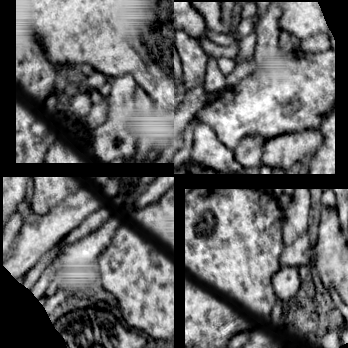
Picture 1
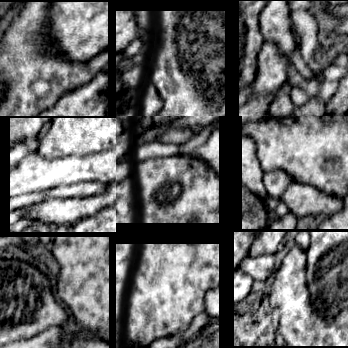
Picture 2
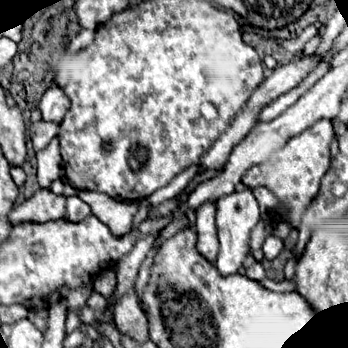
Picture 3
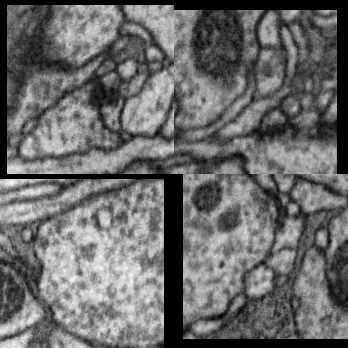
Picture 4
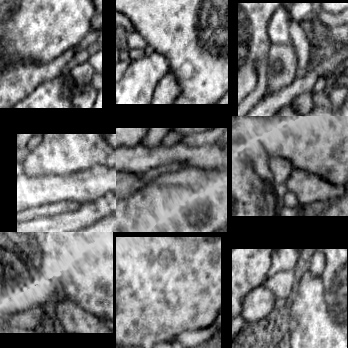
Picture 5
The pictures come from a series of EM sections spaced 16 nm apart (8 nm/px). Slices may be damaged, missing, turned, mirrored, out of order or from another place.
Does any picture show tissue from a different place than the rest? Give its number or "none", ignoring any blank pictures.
none

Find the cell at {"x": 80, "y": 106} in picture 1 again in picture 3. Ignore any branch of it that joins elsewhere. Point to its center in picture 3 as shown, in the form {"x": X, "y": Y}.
{"x": 271, "y": 245}

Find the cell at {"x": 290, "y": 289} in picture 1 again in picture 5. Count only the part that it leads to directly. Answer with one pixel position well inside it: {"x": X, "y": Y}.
{"x": 260, "y": 304}

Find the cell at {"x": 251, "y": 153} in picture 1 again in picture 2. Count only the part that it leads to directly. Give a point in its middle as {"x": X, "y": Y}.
{"x": 276, "y": 182}

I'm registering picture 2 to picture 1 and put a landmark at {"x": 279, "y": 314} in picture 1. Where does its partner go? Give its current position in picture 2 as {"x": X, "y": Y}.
{"x": 198, "y": 325}

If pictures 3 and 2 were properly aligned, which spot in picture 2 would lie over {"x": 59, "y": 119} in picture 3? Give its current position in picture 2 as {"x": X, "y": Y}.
{"x": 239, "y": 272}

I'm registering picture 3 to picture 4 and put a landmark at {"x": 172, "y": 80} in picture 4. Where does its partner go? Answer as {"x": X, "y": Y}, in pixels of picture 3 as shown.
{"x": 227, "y": 257}

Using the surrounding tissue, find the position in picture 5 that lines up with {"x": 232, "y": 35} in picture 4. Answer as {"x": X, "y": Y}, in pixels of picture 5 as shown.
{"x": 243, "y": 31}

